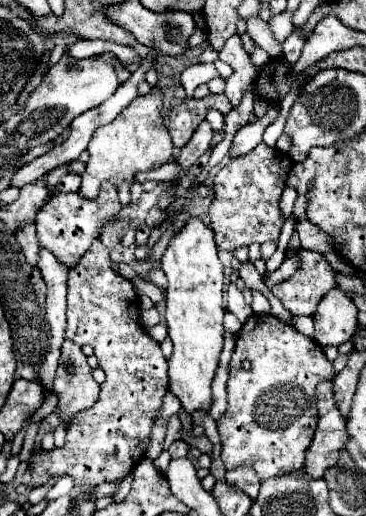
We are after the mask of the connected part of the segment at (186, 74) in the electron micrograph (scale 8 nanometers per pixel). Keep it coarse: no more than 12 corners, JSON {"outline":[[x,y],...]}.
{"outline":[[213,63],[191,65],[181,73],[187,97],[219,77]]}

